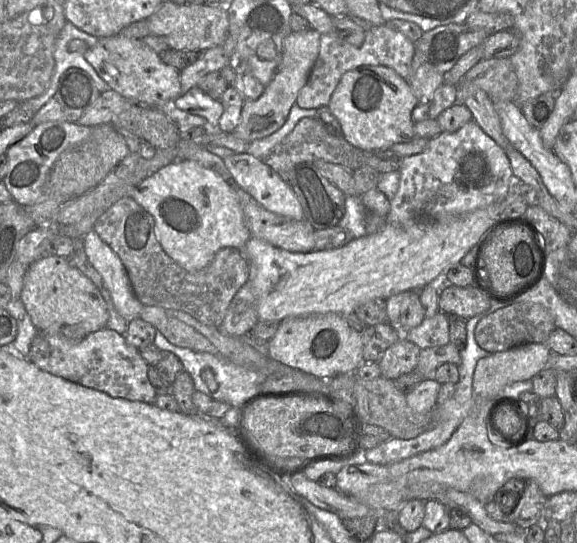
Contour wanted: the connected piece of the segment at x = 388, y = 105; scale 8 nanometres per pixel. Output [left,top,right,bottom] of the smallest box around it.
[329,65,418,151]

